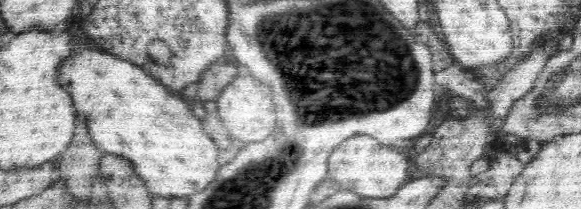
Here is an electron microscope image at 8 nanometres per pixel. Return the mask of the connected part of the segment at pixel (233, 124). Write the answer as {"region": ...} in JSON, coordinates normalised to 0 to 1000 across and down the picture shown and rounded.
{"region":[[[417,340],[382,435],[370,478],[377,569],[387,593],[391,632],[415,670],[415,689],[453,679],[463,641],[472,636],[477,545],[466,488],[466,459],[456,469],[456,411],[435,359]]]}

